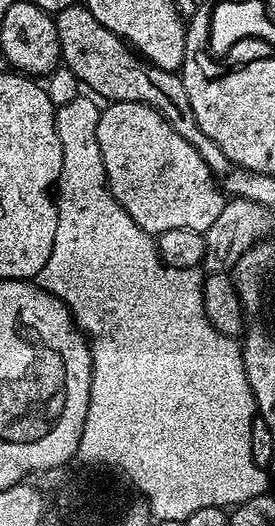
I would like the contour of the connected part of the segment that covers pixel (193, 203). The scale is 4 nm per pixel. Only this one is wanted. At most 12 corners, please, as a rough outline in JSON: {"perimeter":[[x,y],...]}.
{"perimeter":[[142,102],[96,133],[108,191],[159,234],[203,234],[226,197],[202,154]]}

